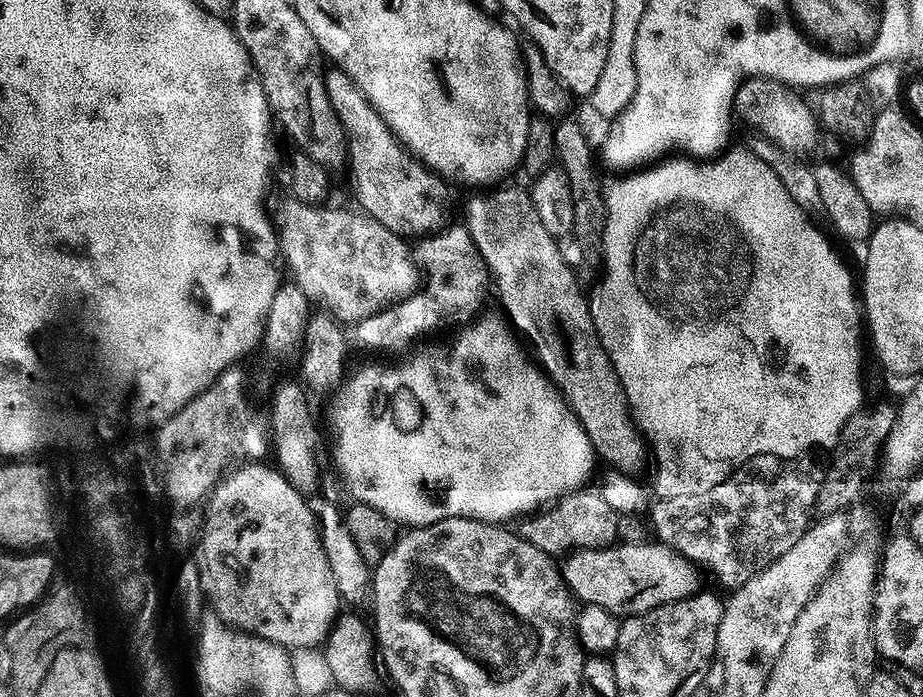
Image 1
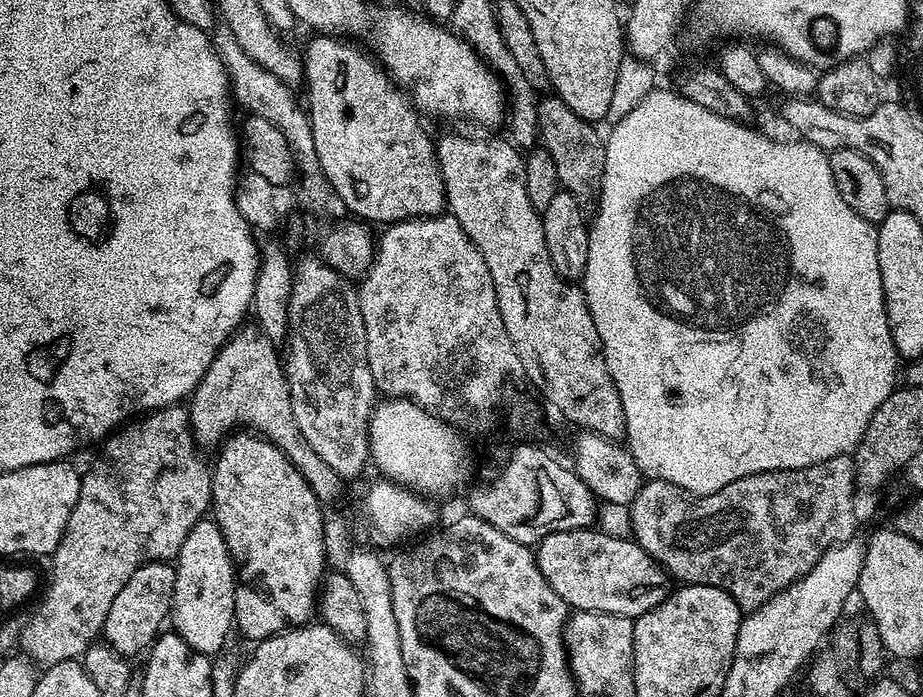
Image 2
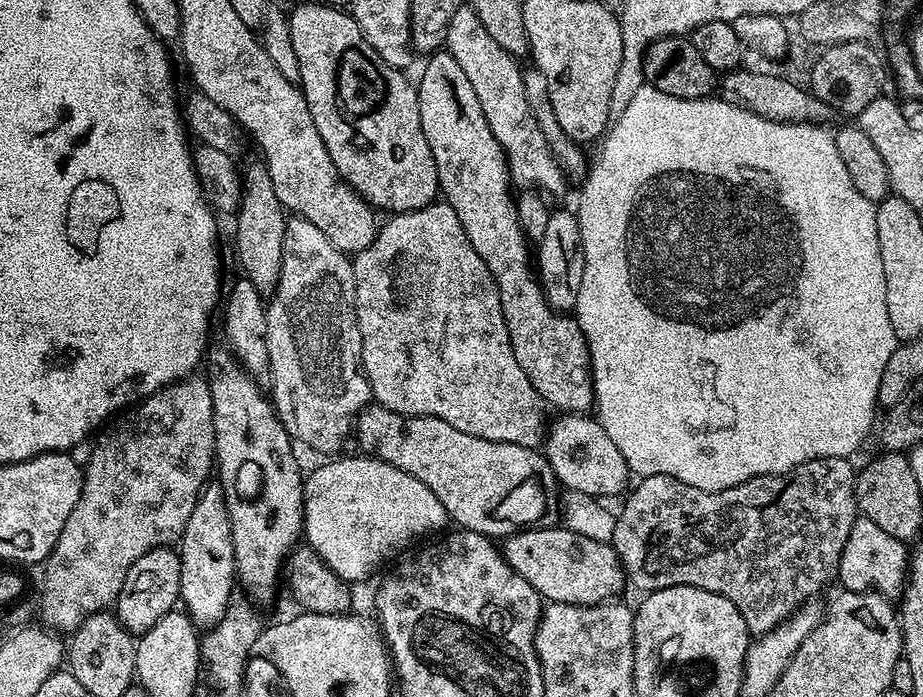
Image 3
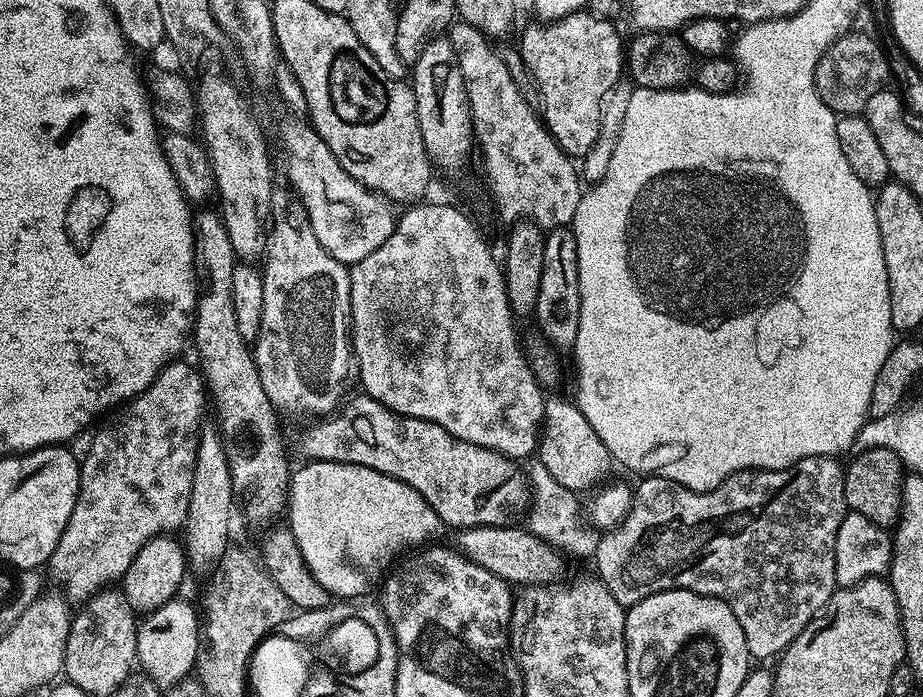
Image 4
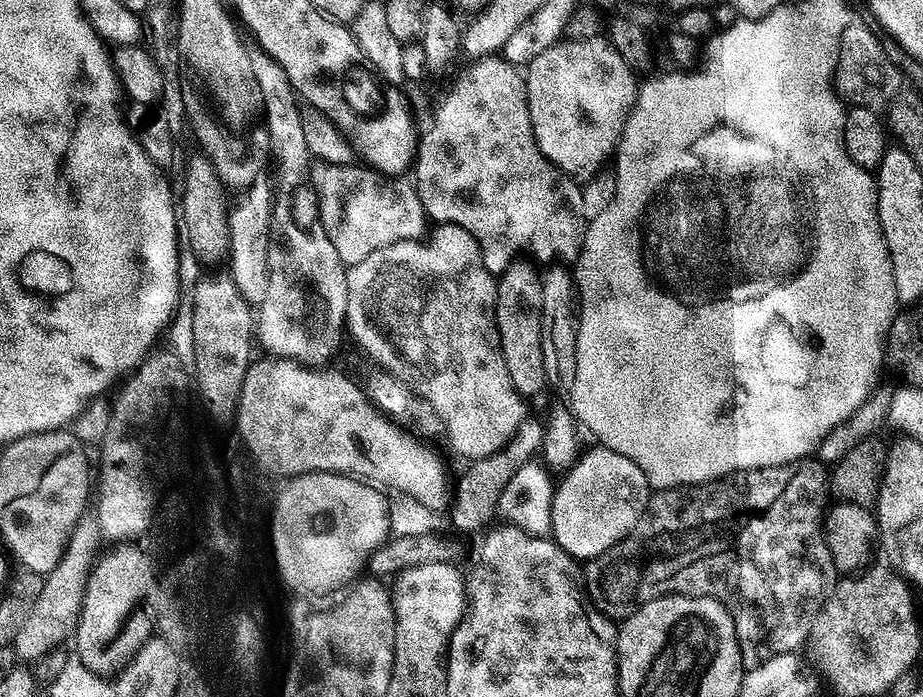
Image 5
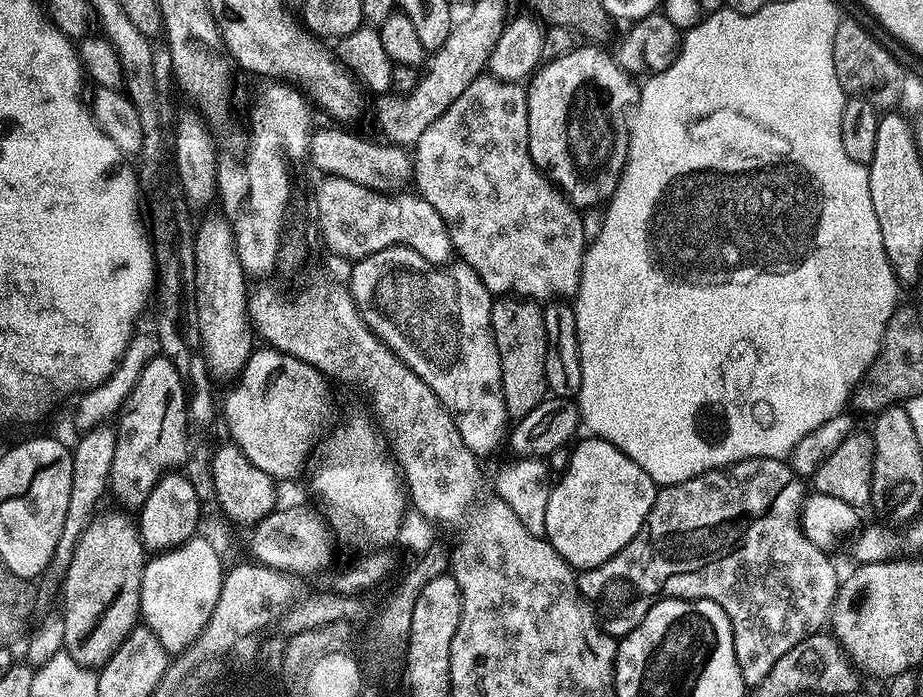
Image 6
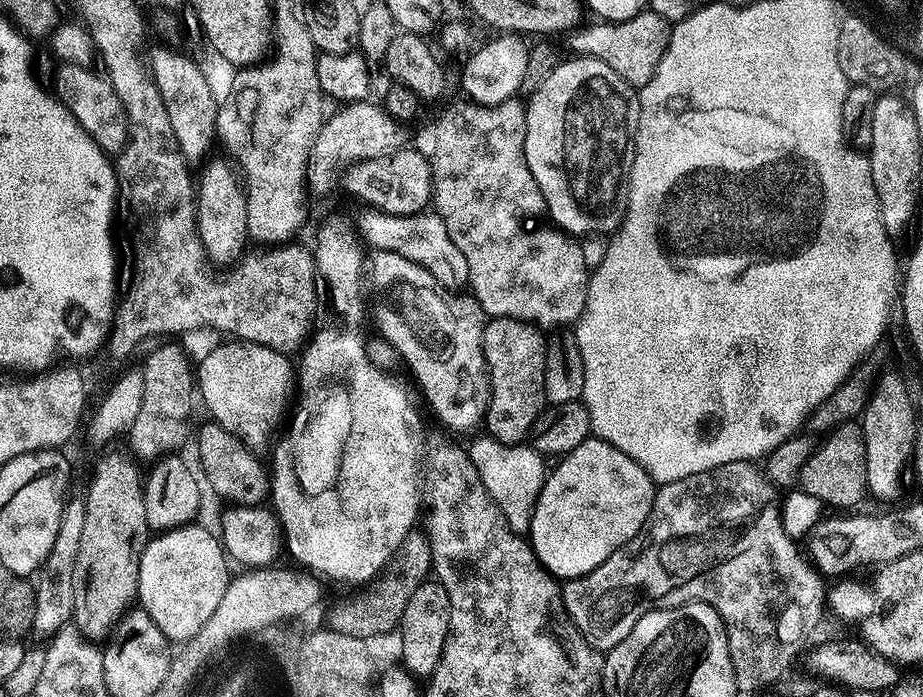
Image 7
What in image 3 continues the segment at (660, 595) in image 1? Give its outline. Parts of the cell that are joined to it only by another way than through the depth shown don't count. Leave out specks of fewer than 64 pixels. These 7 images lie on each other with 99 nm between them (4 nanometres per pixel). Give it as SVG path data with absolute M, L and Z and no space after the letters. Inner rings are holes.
M534 526L516 532L512 536L505 537L500 546L504 561L512 571L525 578L526 582L534 587L541 599L558 604L603 604L619 597L616 595L626 588L626 577L624 567L620 565L618 554L613 550L611 543L603 544L592 538L574 534L569 528L563 526L544 527Z

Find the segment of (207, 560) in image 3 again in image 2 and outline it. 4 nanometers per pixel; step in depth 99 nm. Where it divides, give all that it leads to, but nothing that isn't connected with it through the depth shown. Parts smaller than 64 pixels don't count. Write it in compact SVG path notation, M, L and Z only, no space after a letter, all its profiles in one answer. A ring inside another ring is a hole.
M205 518L186 534L186 542L182 542L180 553L174 561L176 577L174 578L174 592L172 609L170 613L170 628L187 642L194 650L198 650L204 656L215 657L215 652L224 648L224 639L234 632L236 611L234 610L234 598L236 597L236 574L232 563L232 556L228 553L226 538L222 538L222 530L217 526L215 519Z

